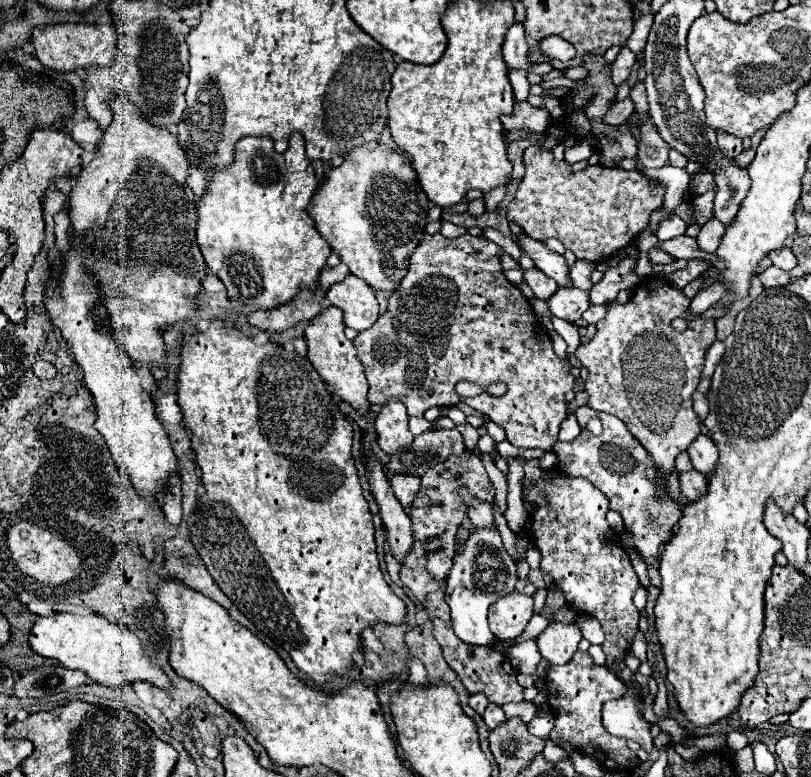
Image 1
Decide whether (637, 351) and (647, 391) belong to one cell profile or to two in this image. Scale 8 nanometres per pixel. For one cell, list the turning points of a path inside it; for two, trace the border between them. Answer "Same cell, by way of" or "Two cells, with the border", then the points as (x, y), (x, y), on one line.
Same cell, by way of (652, 366)

